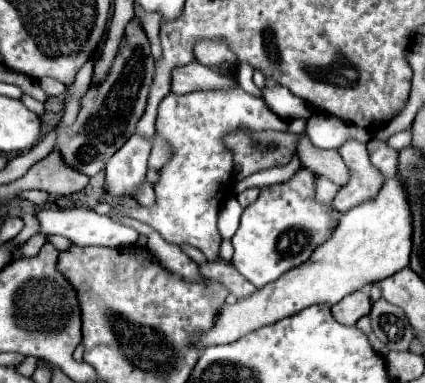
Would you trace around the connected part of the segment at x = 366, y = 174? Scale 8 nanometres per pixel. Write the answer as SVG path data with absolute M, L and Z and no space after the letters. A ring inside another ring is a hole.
M348 140L346 144L342 144L338 148L338 152L340 152L344 164L348 166L350 180L346 186L340 188L338 196L332 200L332 206L338 212L348 212L350 208L354 208L362 202L374 200L374 196L378 194L378 190L382 188L386 178L382 178L382 174L378 174L378 170L374 170L374 166L370 166L366 144Z

